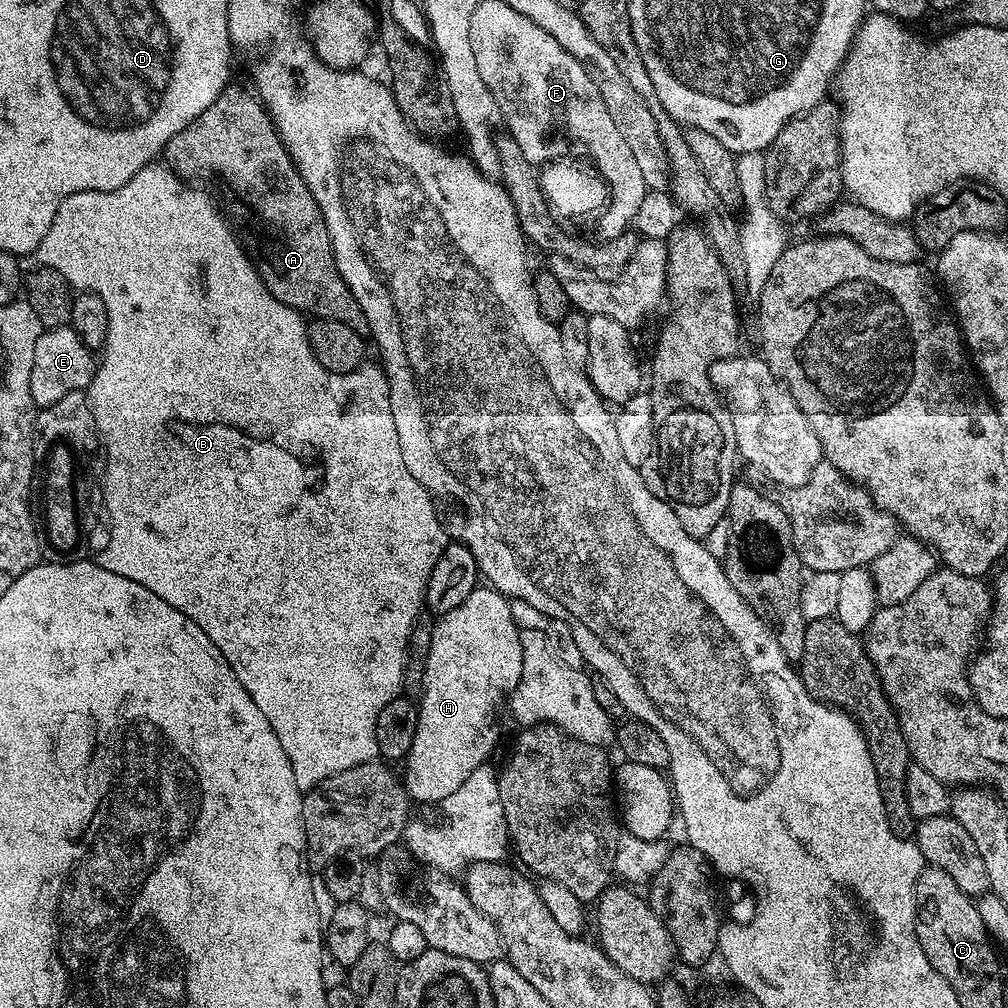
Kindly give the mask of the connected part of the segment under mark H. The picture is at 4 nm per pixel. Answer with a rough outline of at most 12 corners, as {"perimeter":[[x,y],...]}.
{"perimeter":[[477,586],[432,626],[413,801],[440,806],[496,748],[522,678],[512,600]]}

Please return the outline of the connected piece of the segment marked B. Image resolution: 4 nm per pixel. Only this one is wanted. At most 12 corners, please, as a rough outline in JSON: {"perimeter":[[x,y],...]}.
{"perimeter":[[153,162],[102,298],[99,563],[211,636],[307,790],[377,759],[450,540]]}

